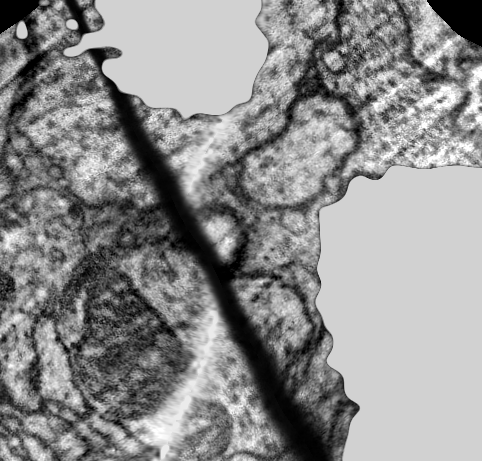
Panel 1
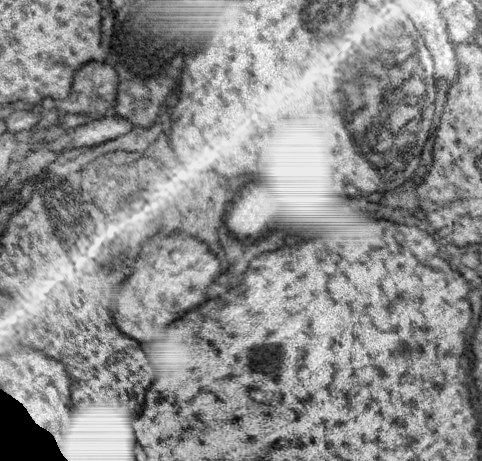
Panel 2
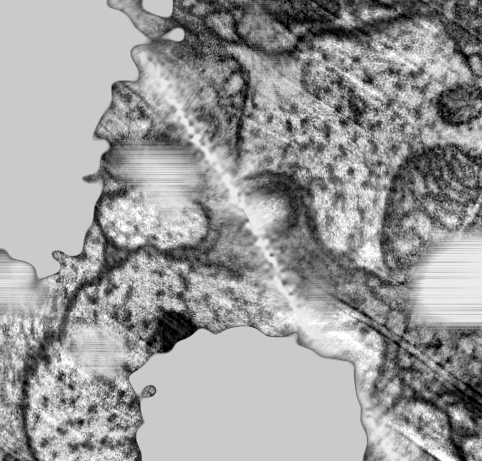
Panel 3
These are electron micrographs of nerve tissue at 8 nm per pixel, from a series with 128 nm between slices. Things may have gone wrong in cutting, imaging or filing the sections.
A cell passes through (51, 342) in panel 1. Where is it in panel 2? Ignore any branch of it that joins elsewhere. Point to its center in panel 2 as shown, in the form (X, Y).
(423, 10)

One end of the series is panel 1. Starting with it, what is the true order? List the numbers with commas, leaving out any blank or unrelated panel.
1, 2, 3

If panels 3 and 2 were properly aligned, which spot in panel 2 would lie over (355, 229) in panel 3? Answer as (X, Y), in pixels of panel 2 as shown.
(336, 157)

